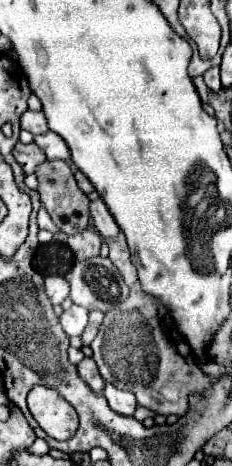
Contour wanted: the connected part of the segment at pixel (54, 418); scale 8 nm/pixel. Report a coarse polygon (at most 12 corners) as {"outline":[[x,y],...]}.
{"outline":[[35,386],[27,402],[51,438],[75,434],[75,410],[55,390]]}

